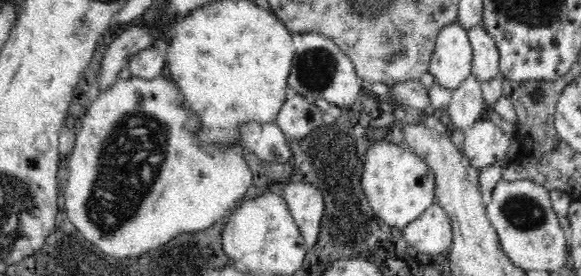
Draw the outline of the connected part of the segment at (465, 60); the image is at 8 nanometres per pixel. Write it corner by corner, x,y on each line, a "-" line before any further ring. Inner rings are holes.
458,21
443,26
435,38
428,72
436,83
454,90
472,75
472,43

